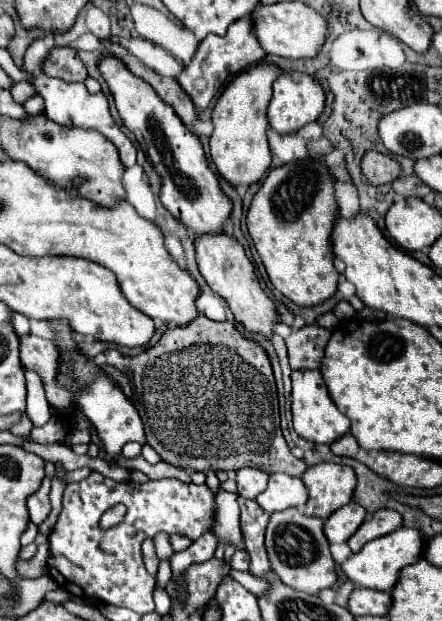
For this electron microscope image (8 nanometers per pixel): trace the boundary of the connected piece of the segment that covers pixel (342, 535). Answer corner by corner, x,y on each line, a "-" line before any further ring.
347,503
339,511
335,511
327,521
325,521
325,535
329,543
343,543
347,541
359,525
365,521
367,511
359,503

